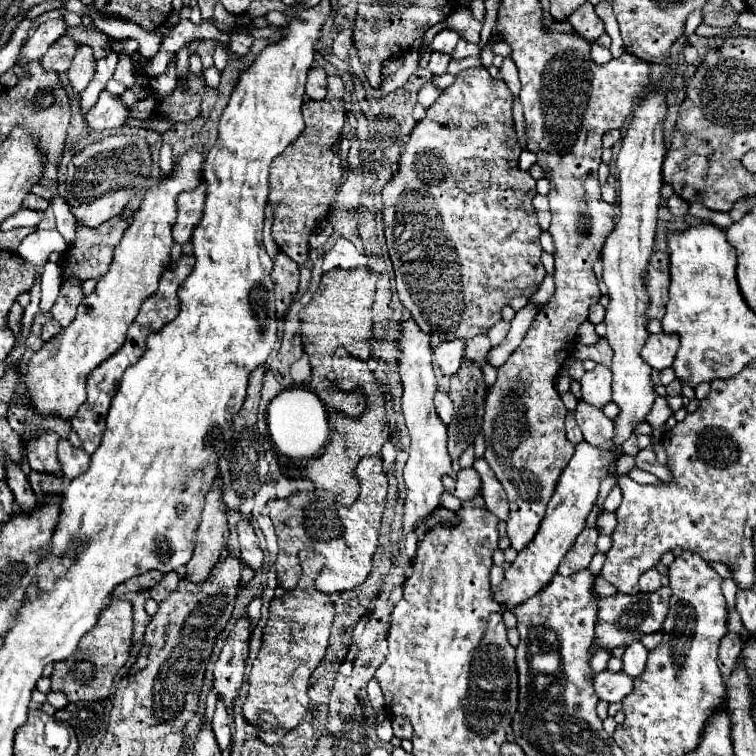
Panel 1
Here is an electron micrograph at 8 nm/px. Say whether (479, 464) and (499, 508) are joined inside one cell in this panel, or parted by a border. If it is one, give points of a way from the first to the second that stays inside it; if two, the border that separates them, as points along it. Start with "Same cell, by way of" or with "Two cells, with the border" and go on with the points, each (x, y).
Same cell, by way of (491, 487)

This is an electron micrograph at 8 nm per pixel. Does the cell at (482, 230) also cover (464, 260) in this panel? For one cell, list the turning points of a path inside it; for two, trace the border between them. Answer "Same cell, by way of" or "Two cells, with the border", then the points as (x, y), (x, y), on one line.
Same cell, by way of (462, 240)

